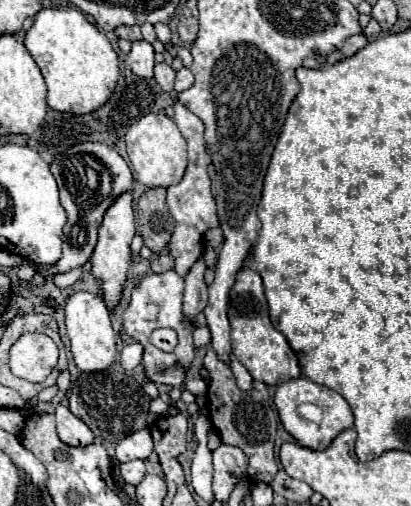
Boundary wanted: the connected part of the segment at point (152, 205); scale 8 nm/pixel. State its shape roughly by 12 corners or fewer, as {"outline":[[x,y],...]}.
{"outline":[[166,188],[138,200],[144,244],[162,252],[174,230]]}

